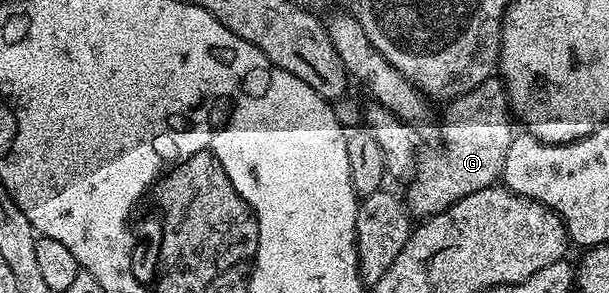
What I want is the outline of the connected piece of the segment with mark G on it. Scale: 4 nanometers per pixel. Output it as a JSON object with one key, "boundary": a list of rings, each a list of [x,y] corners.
{"boundary":[[[492,76],[484,80],[484,84],[464,92],[458,98],[449,99],[447,106],[450,107],[442,114],[442,151],[435,156],[431,166],[423,165],[405,187],[406,208],[418,220],[425,220],[431,214],[444,212],[453,202],[459,202],[464,196],[495,185],[501,179],[504,156],[508,156],[508,148],[516,136],[516,130],[510,127],[512,118],[508,113],[508,99],[504,93],[504,82],[501,77]]]}

